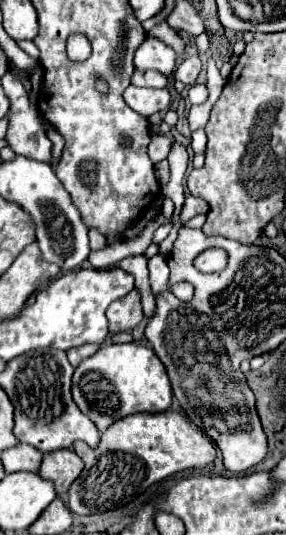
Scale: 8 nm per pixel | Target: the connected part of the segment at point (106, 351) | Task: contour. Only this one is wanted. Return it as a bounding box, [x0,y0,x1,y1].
[71,343,173,431]

